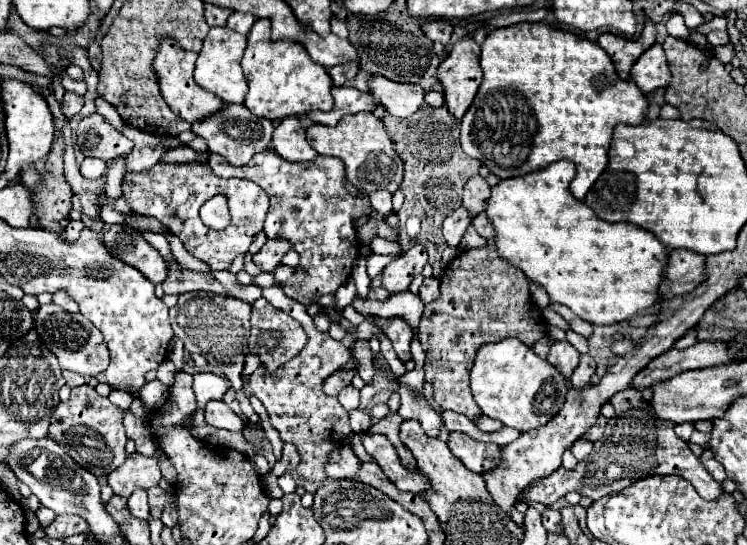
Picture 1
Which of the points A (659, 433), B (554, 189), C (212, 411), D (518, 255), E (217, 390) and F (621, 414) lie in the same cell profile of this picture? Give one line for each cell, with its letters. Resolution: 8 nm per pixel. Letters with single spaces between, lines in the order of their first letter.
A F
B D
C
E

